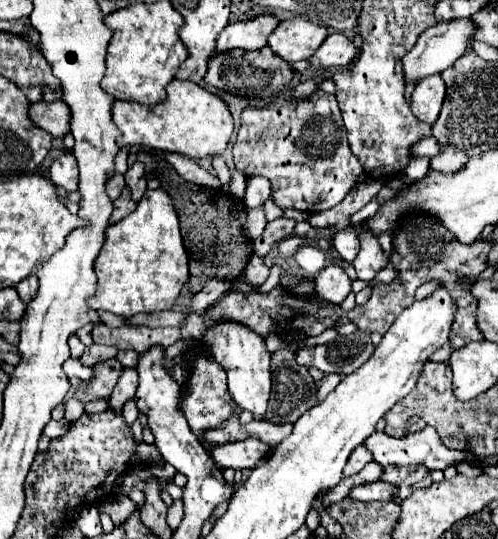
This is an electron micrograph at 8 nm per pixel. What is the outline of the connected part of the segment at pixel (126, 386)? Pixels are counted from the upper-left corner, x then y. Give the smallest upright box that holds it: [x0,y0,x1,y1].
[109,368,137,416]

